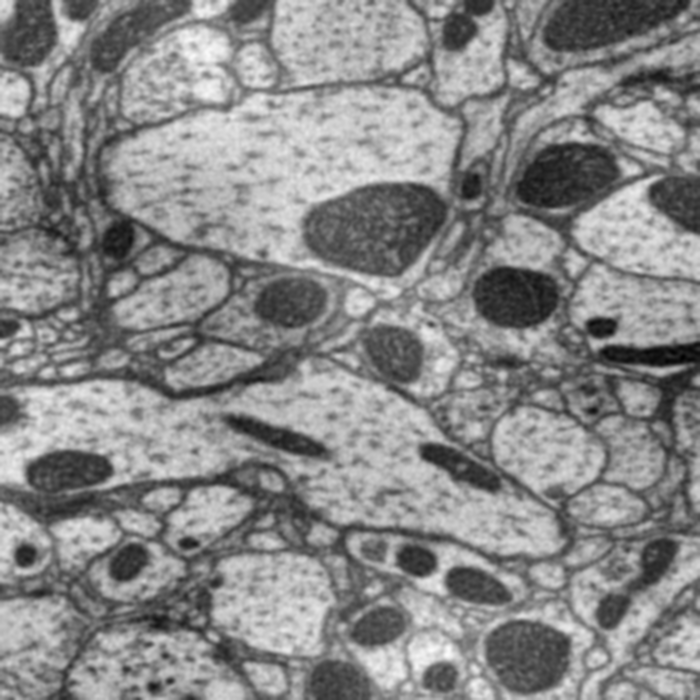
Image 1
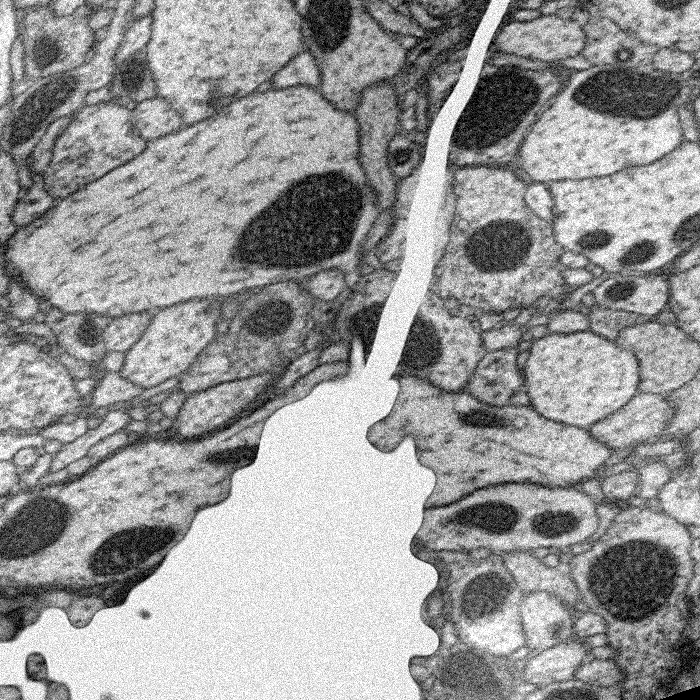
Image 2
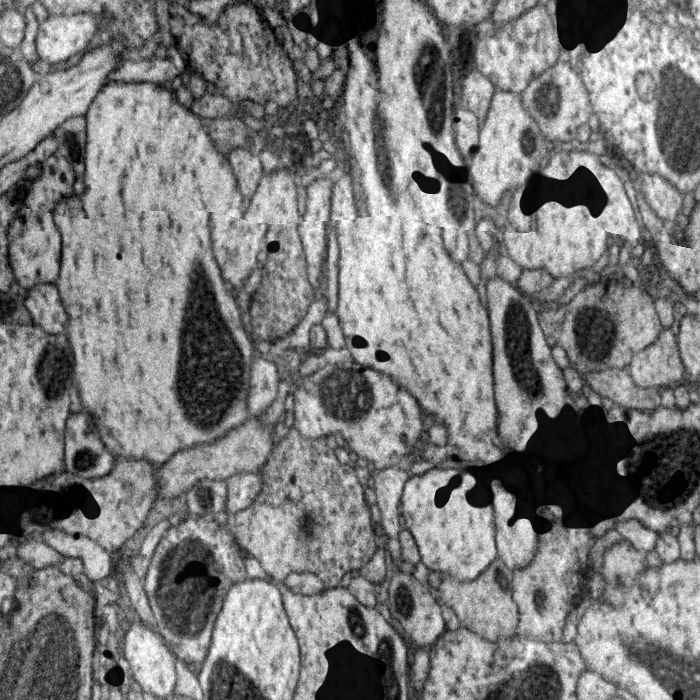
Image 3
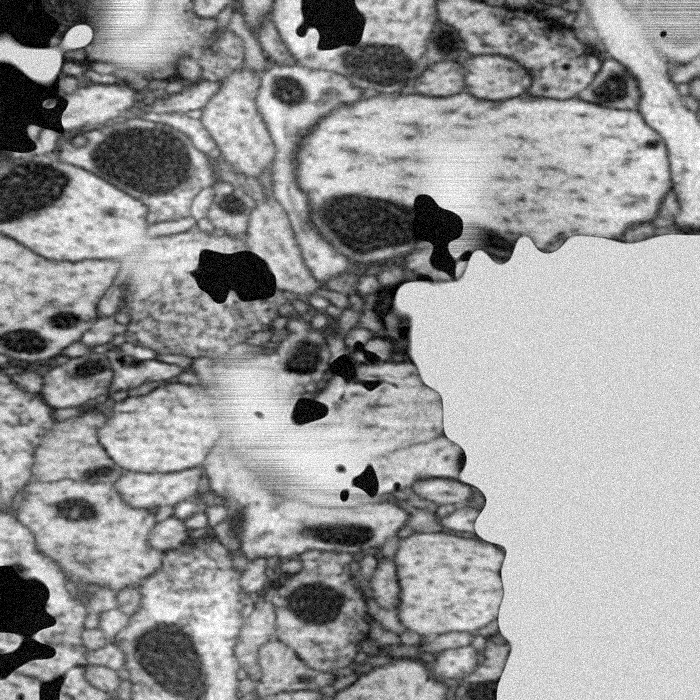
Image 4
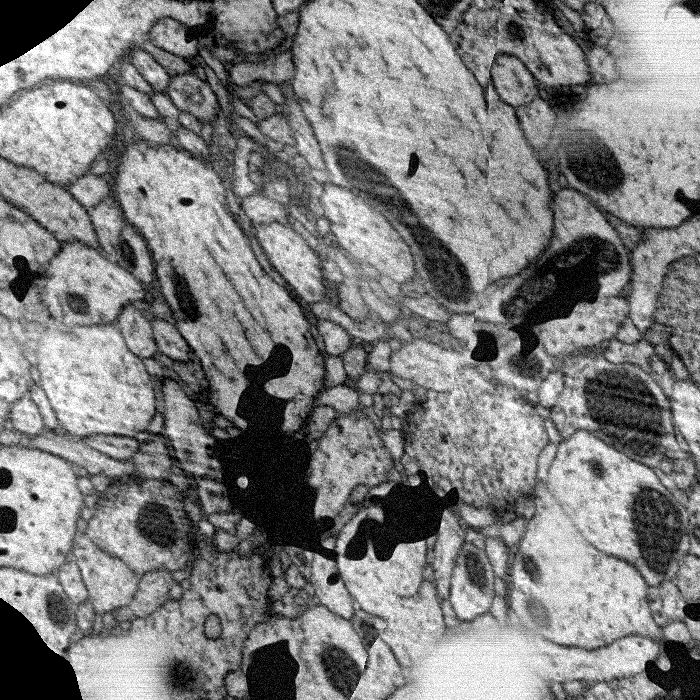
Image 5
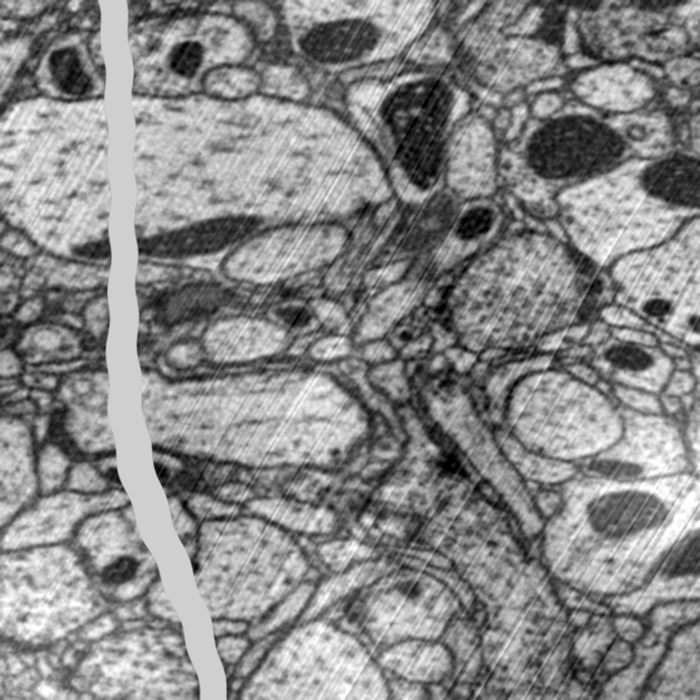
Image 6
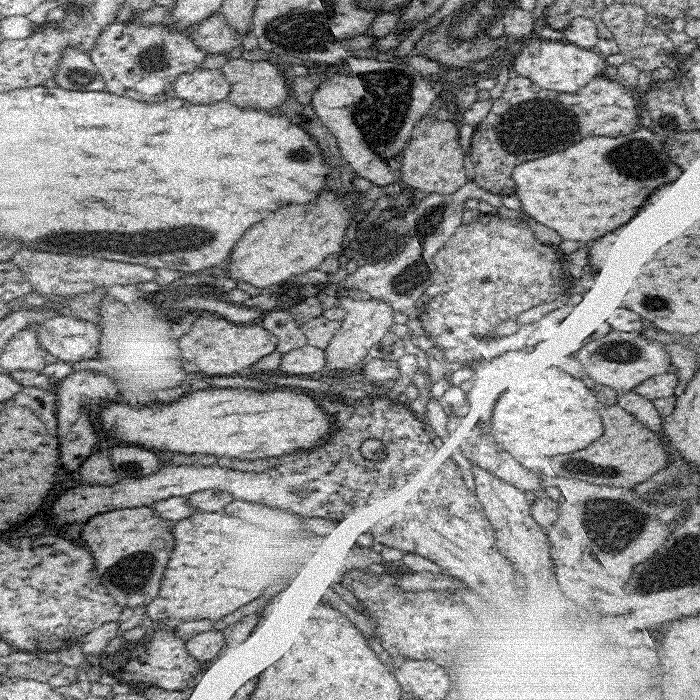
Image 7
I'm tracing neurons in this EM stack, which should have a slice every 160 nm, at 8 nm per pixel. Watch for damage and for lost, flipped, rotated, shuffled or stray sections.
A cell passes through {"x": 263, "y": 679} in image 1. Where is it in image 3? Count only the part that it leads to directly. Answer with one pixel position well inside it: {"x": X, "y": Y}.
{"x": 665, "y": 201}

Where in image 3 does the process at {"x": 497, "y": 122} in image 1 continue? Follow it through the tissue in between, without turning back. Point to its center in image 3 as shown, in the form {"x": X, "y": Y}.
{"x": 246, "y": 450}

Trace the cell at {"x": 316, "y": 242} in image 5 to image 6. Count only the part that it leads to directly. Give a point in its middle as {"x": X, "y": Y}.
{"x": 335, "y": 321}

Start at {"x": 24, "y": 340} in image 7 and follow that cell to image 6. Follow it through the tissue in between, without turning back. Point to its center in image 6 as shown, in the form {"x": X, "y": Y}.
{"x": 4, "y": 364}

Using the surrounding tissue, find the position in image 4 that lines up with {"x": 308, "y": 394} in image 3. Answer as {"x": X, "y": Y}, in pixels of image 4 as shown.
{"x": 309, "y": 318}

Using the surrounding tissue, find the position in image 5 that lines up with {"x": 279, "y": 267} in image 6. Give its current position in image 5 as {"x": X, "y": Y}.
{"x": 370, "y": 244}

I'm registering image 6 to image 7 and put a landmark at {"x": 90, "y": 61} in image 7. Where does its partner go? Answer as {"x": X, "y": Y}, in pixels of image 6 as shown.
{"x": 89, "y": 66}

